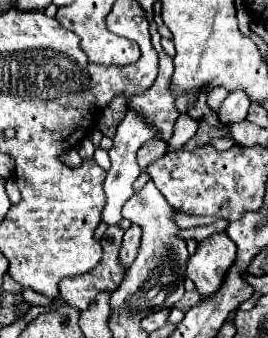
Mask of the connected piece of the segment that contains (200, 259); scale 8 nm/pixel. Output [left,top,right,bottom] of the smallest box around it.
[186,233,236,299]

